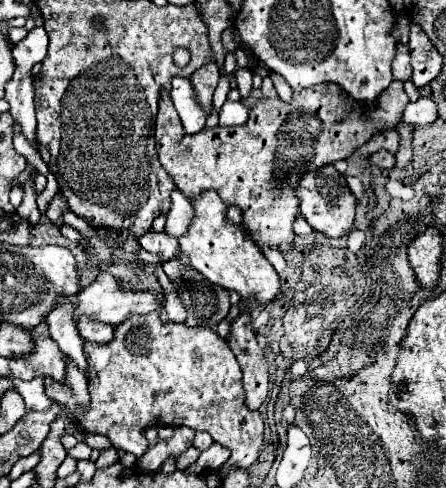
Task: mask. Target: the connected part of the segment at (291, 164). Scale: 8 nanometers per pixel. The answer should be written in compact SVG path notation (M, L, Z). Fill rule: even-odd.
M395 80L381 96L379 102L371 102L367 106L357 104L341 86L337 84L317 84L313 88L307 88L305 92L295 92L291 102L283 102L281 98L263 100L263 106L259 106L259 112L253 112L251 122L253 126L233 126L233 128L213 128L213 130L201 130L197 136L185 136L181 122L177 120L177 112L173 108L173 102L169 94L161 96L159 114L155 122L155 142L157 142L157 154L161 166L171 174L177 188L189 198L197 198L205 190L215 190L221 200L227 206L237 206L243 214L241 228L249 234L249 238L259 248L291 248L295 240L293 222L299 216L299 198L295 196L293 182L297 186L297 180L305 172L313 172L321 166L335 164L337 160L349 158L361 144L365 144L373 134L377 134L383 128L395 128L399 124L399 118L409 104L409 98L403 90L403 82Z

